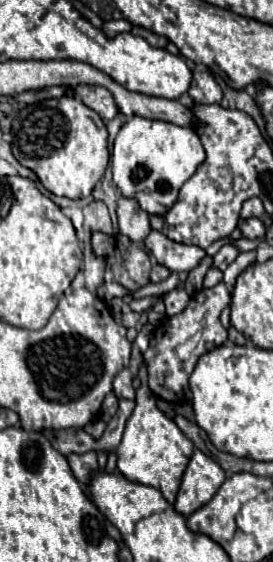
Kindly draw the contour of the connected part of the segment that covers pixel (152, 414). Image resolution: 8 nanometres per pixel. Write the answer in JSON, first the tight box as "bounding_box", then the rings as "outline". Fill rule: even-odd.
{"bounding_box":[117,364,193,503],"outline":[[[144,364],[140,365],[138,377],[141,387],[137,389],[137,405],[127,419],[121,445],[117,447],[117,467],[119,471],[135,483],[155,487],[163,493],[163,497],[173,503],[181,485],[183,471],[191,459],[193,443],[189,437],[183,435],[183,431],[175,425],[173,419],[169,419],[155,403],[155,395],[151,393],[148,385],[148,374]]]}

